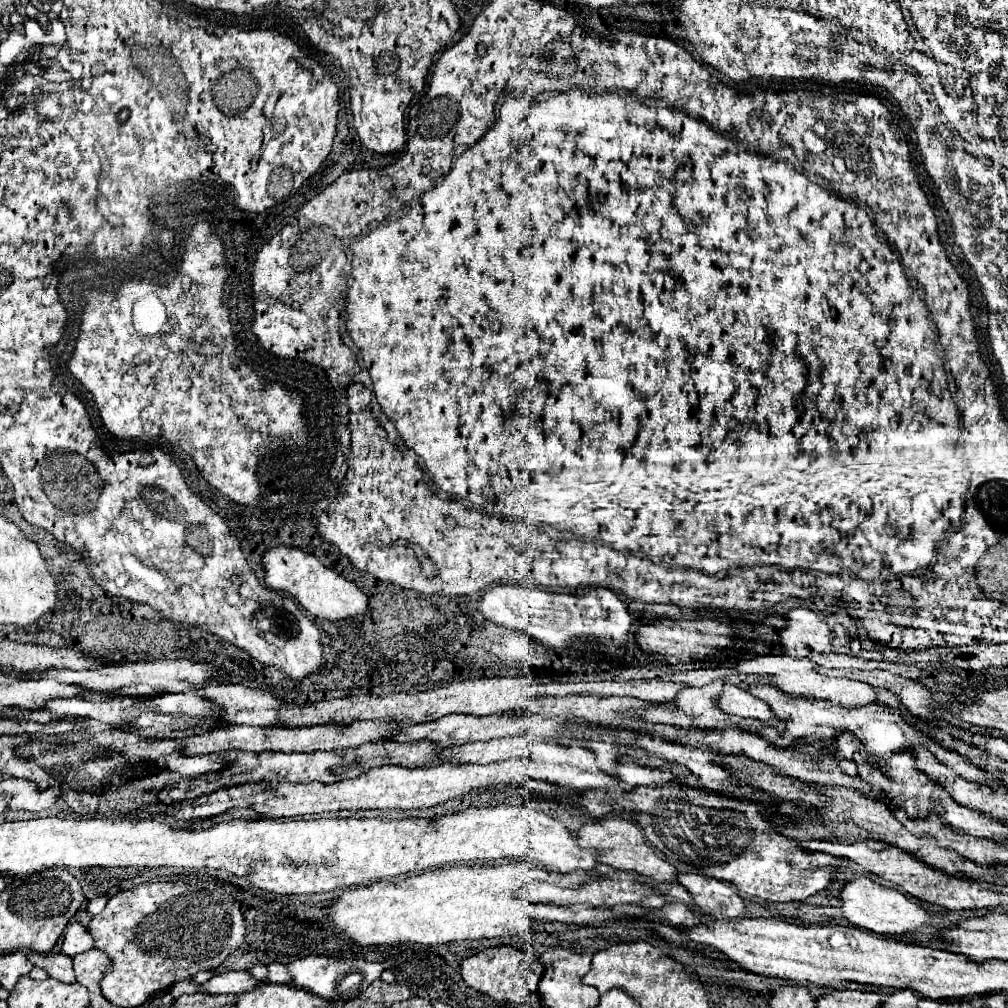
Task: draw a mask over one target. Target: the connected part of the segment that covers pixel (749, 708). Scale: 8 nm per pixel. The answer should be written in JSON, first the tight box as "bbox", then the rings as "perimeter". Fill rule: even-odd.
{"bbox":[717,684,783,732],"perimeter":[[[725,684],[723,686],[723,692],[717,700],[719,708],[727,714],[737,714],[737,716],[749,716],[749,718],[759,718],[763,724],[769,724],[769,726],[775,726],[779,732],[783,732],[783,722],[777,720],[773,714],[771,714],[771,708],[753,698],[751,694],[739,690],[737,686],[729,686]]]}

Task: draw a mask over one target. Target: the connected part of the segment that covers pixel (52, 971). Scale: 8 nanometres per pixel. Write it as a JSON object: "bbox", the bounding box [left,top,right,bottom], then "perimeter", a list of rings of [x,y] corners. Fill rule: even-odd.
{"bbox":[27,952,75,984],"perimeter":[[[29,952],[27,958],[31,964],[43,968],[51,978],[57,978],[65,984],[75,982],[73,966],[71,966],[73,960],[67,954],[35,954],[35,952]]]}

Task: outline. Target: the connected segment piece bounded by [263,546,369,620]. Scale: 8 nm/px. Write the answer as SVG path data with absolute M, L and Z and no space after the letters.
M275 546L269 552L265 552L263 566L265 566L267 586L273 590L285 590L293 594L311 616L327 620L349 620L349 618L359 618L369 610L367 596L355 586L355 582L323 566L315 556L309 556L299 548Z

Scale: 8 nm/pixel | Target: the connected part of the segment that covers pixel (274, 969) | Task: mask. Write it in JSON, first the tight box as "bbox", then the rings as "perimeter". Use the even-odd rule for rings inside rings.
{"bbox":[267,964,291,984],"perimeter":[[[271,964],[271,966],[267,966],[267,982],[285,982],[285,984],[289,984],[291,976],[285,970],[283,964]]]}

